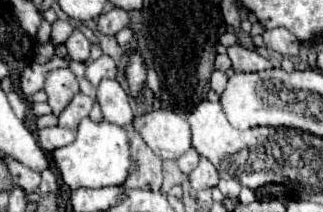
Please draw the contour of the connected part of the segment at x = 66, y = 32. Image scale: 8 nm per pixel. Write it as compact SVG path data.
M57 20L57 22L53 24L53 32L51 32L51 36L53 36L55 42L65 42L65 40L69 38L70 33L72 33L72 30L73 28L70 26L68 20Z

